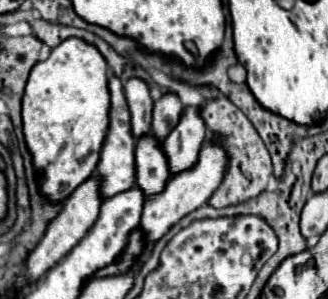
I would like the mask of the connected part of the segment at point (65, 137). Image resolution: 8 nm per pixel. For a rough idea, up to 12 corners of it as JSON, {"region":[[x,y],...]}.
{"region":[[65,39],[31,69],[23,135],[41,195],[93,175],[109,127],[107,63]]}

